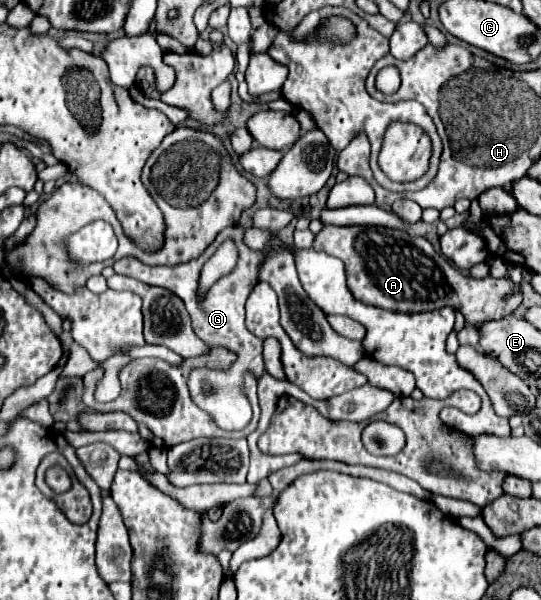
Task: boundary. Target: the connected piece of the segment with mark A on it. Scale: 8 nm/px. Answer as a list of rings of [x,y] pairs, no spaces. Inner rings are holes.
[[[327,225],[315,237],[313,247],[341,259],[347,269],[347,285],[351,293],[359,301],[381,309],[421,313],[449,305],[459,309],[467,323],[485,323],[515,313],[523,303],[521,285],[513,283],[509,277],[467,277],[441,253],[437,253],[427,239],[395,229]]]

